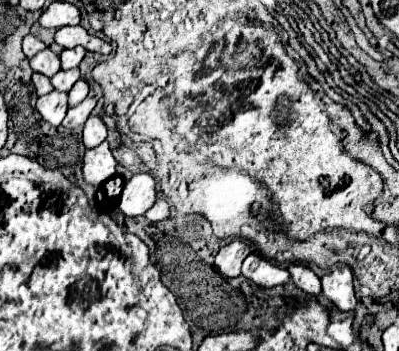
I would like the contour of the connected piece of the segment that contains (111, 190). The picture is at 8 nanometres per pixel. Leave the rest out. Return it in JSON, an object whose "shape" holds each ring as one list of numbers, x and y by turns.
{"shape":[[115,175,115,177,110,178,103,185,103,191,106,197,118,197,124,187,125,181,122,177]]}

